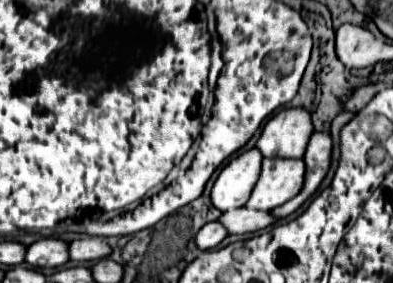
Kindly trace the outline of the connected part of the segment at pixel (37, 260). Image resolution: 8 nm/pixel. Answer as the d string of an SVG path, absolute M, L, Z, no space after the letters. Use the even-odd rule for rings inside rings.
M43 237L27 249L25 261L31 267L61 267L69 261L67 247L69 247L69 243L65 243L61 239Z

